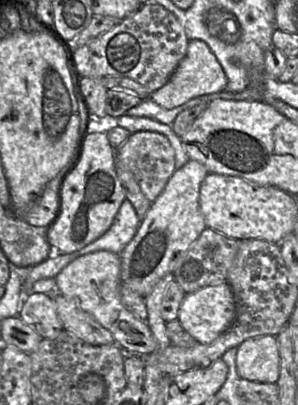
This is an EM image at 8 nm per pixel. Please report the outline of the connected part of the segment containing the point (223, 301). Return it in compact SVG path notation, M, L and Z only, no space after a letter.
M226 280L186 294L177 320L198 343L208 344L231 326L235 316L235 298Z

